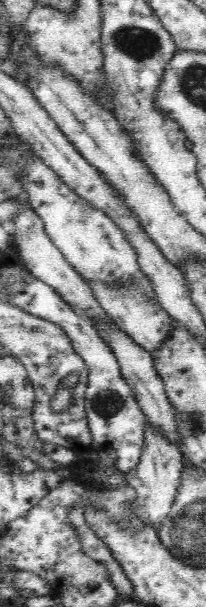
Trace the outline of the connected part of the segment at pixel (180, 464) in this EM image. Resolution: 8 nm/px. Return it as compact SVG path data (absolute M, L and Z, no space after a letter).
M147 422L140 464L133 471L124 473L125 482L136 490L136 502L139 505L138 516L144 524L149 524L160 531L162 520L170 514L176 496L179 494L180 476L184 468L184 457L180 447L170 443L162 430L150 427Z

